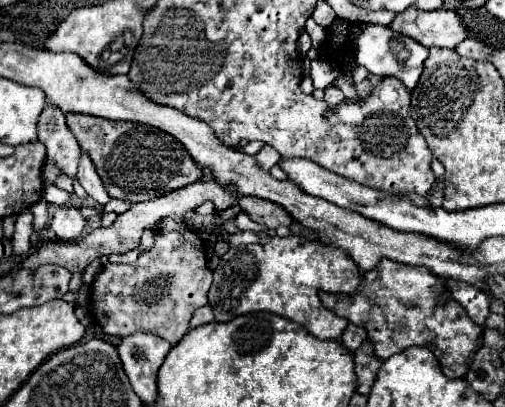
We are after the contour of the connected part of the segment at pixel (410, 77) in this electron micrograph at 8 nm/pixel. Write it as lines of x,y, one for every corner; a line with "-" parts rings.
369,25
357,39
355,39
355,61
357,65
363,65
369,73
377,75
377,77
395,77
401,83
405,83
405,87
409,91
413,91
413,87
417,85
421,73
423,73
423,63
425,57
429,55
429,49
419,45
417,41
385,27
385,25

